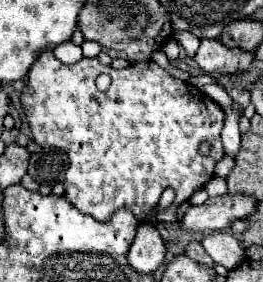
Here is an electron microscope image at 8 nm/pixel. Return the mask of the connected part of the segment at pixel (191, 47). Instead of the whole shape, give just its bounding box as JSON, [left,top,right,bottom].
[175,32,199,58]

